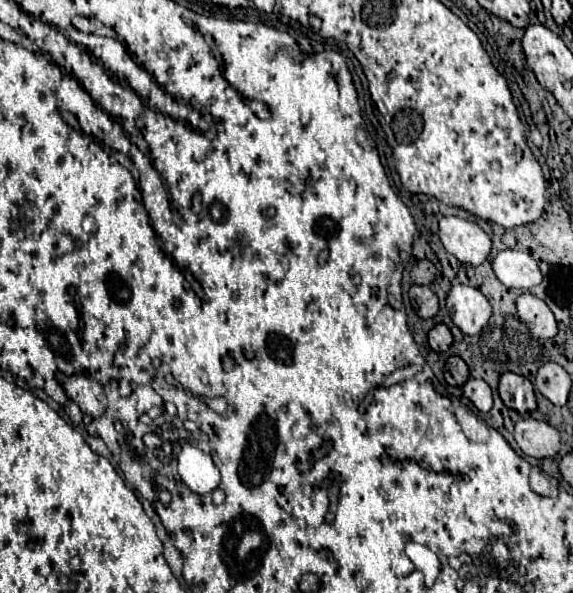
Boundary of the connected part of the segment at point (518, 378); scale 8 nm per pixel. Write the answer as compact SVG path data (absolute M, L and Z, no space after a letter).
M515 373L501 375L499 395L509 409L515 409L521 415L531 413L531 411L537 409L537 401L535 401L535 395L533 395L533 385L523 375L515 375Z

